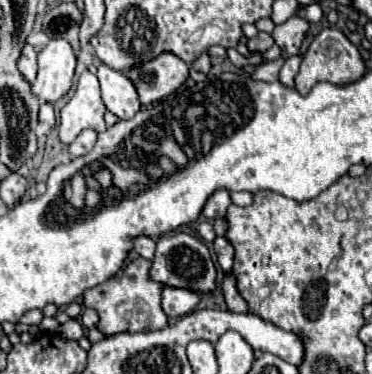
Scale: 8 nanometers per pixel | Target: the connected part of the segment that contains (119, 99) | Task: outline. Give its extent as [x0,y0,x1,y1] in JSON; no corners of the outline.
[98,64,140,120]

